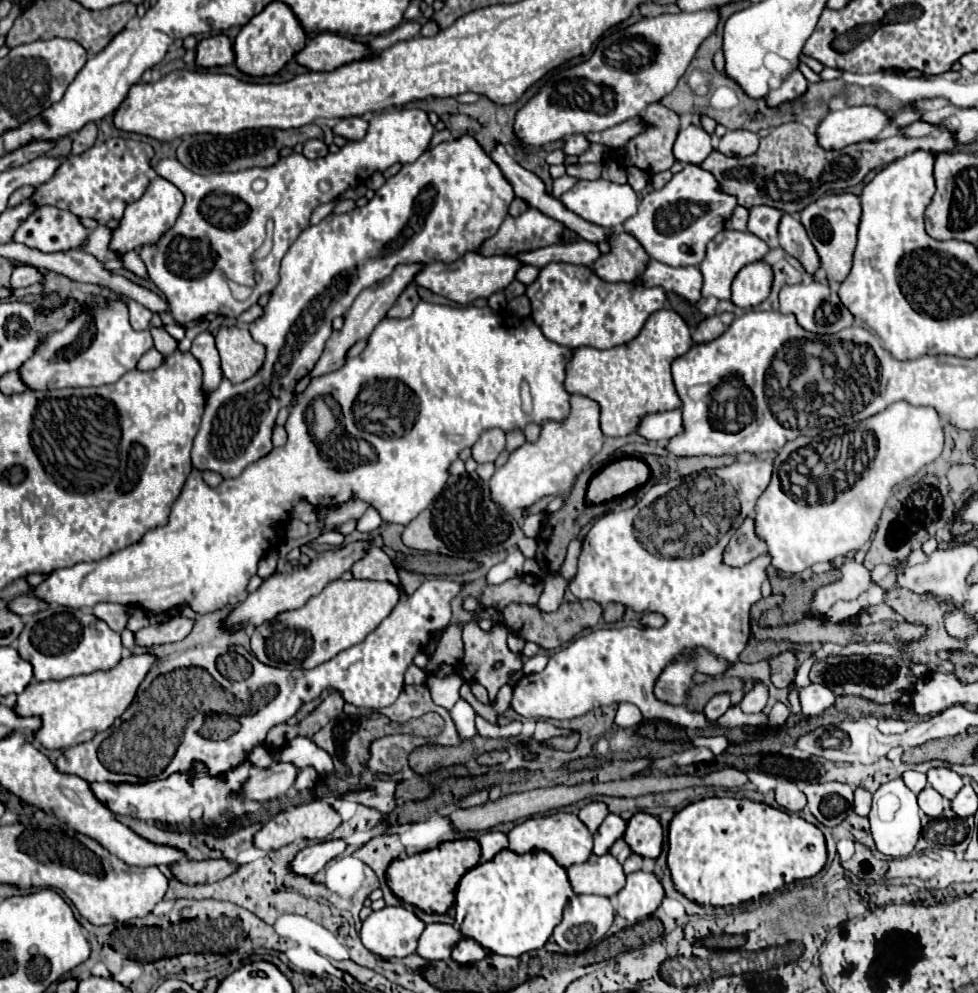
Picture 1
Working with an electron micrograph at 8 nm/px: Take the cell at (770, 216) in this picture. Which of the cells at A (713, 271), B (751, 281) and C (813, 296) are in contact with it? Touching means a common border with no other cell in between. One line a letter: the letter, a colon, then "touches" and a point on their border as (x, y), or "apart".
A: touches (758, 236)
B: apart
C: apart

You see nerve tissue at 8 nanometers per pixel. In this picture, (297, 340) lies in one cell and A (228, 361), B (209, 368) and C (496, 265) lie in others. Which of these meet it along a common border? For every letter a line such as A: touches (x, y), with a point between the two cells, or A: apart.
A: touches (261, 363)
B: touches (216, 386)
C: touches (450, 261)

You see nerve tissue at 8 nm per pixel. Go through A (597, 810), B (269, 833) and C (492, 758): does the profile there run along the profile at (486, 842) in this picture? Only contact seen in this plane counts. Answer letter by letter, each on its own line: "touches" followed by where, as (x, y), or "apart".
A: apart
B: apart
C: apart

